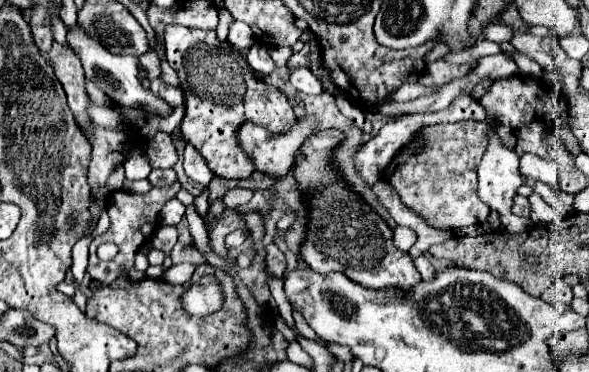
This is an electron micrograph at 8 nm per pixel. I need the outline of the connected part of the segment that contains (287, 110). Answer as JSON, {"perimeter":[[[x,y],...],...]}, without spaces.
{"perimeter":[[[168,25],[164,29],[164,45],[166,59],[178,73],[180,89],[184,93],[186,113],[180,125],[184,139],[196,147],[214,175],[226,179],[250,179],[254,165],[242,147],[238,147],[238,127],[250,119],[250,123],[258,123],[260,127],[266,127],[266,131],[290,131],[290,127],[298,123],[298,117],[286,95],[274,85],[258,79],[242,51],[234,49],[228,41],[222,43],[216,37],[216,31]]]}

